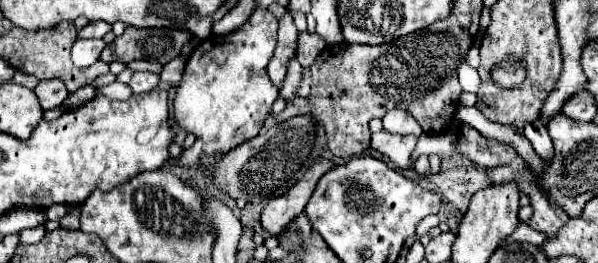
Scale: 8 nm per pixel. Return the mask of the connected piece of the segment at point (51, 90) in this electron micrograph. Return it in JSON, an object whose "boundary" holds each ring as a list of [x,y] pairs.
{"boundary":[[[61,80],[39,82],[37,88],[35,88],[35,94],[37,94],[43,110],[53,110],[53,108],[61,106],[63,100],[69,96],[69,92],[67,92],[67,88],[63,86]]]}

